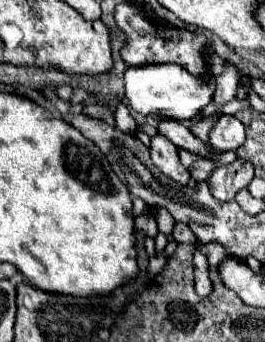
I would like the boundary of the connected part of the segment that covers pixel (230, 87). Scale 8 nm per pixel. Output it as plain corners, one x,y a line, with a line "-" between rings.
229,66
227,72
223,76
217,76
217,90
215,90
215,96
213,96
213,102
215,104
227,104
231,102
235,96
237,96
237,68
235,66

